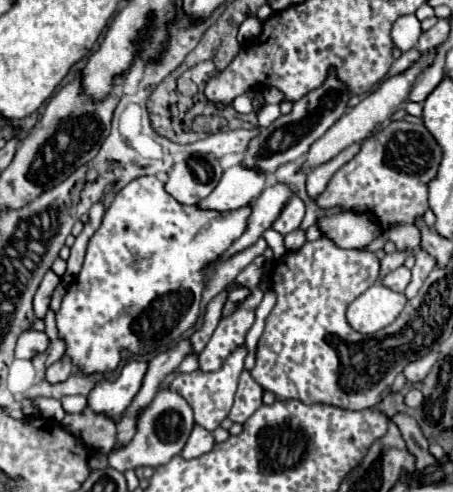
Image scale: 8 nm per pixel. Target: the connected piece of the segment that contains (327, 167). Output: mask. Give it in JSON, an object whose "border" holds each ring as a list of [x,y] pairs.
{"border":[[[361,142],[351,144],[349,148],[345,148],[343,152],[339,152],[333,160],[329,160],[329,162],[317,166],[313,172],[309,172],[309,176],[307,176],[307,196],[309,196],[309,200],[313,200],[313,202],[317,200],[317,196],[325,190],[329,178],[331,178],[345,162],[349,162],[349,160],[359,152],[359,146],[361,146]]]}

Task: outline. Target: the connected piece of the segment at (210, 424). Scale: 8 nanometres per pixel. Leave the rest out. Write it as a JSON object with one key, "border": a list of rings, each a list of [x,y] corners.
{"border":[[[245,346],[237,348],[221,366],[221,370],[217,372],[209,372],[203,374],[201,370],[195,370],[191,374],[181,374],[175,376],[171,382],[171,390],[175,390],[177,394],[181,394],[193,408],[195,412],[195,424],[203,426],[205,430],[213,432],[229,414],[231,406],[233,406],[233,398],[235,398],[235,388],[239,382],[239,374],[243,370],[243,358],[245,358]]]}

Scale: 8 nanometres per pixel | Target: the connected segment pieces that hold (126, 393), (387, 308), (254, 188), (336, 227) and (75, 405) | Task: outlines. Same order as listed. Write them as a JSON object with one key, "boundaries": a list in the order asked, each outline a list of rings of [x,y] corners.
{"boundaries":[[[[131,360],[129,364],[125,364],[119,378],[105,380],[93,388],[93,392],[89,394],[89,408],[93,412],[105,412],[119,420],[121,412],[131,404],[133,396],[139,392],[145,370],[145,362]]],[[[377,282],[349,304],[347,322],[353,330],[361,334],[373,334],[395,322],[397,316],[403,312],[405,304],[405,294],[399,294]]],[[[237,164],[225,170],[217,188],[199,202],[201,208],[211,210],[235,210],[239,206],[249,204],[259,192],[265,188],[267,174],[261,168],[247,168],[245,164]]],[[[341,212],[317,218],[317,228],[339,248],[363,248],[381,236],[379,224],[369,214]]],[[[65,396],[63,400],[61,400],[61,404],[63,404],[63,408],[65,408],[65,412],[75,412],[75,414],[83,414],[83,412],[87,412],[87,398],[85,396]]]]}

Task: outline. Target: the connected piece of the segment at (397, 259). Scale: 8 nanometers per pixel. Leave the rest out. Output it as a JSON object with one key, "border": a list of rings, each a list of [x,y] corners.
{"border":[[[393,252],[393,254],[387,254],[383,260],[381,260],[381,270],[379,270],[379,280],[383,280],[383,276],[387,276],[387,272],[393,272],[395,268],[403,266],[405,258],[409,256],[411,252]]]}

